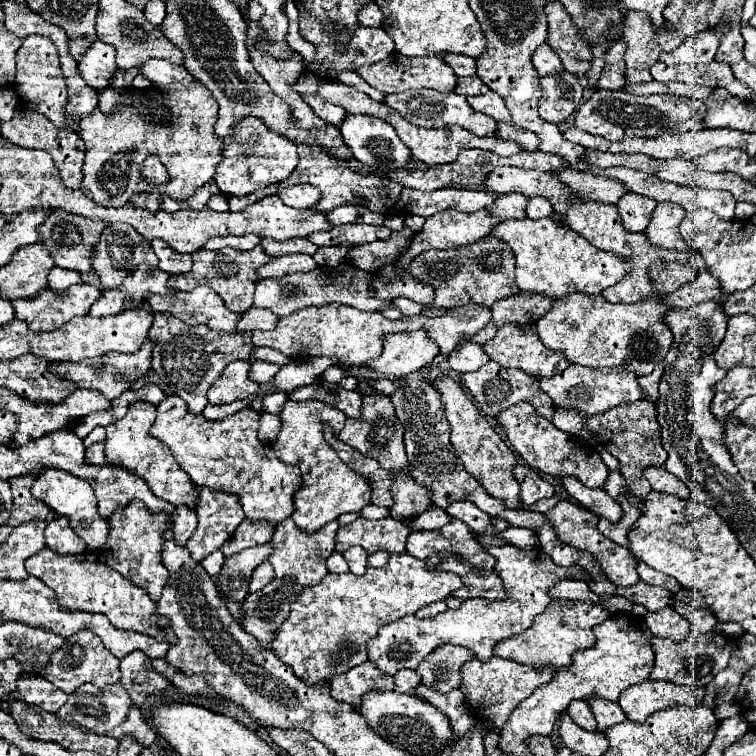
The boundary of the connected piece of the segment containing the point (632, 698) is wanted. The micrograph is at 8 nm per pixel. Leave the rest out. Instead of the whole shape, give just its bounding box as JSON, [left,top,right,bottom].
[619,681,705,723]

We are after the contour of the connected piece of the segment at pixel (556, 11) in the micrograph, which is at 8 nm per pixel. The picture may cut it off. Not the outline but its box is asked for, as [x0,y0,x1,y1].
[545,1,591,77]

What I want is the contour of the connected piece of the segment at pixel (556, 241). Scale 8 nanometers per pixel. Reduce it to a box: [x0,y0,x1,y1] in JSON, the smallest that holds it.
[493,219,631,297]

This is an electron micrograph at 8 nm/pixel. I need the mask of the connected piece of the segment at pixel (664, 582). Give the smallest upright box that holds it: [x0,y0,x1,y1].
[637,561,681,595]

